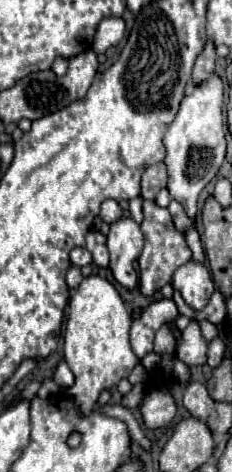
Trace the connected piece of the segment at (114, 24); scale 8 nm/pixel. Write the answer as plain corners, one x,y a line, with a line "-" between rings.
103,18
99,22
95,40
93,40
93,52
105,52
109,46
115,46
121,42
125,34
125,22
123,18

